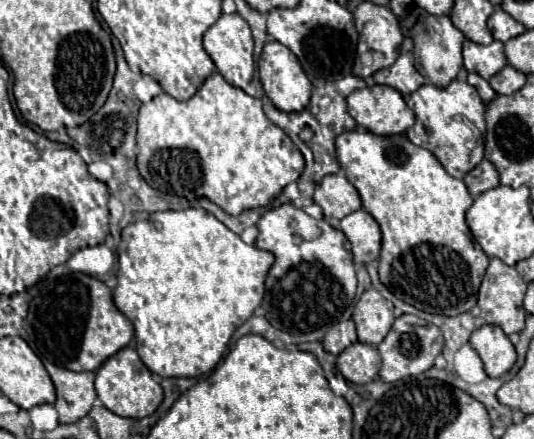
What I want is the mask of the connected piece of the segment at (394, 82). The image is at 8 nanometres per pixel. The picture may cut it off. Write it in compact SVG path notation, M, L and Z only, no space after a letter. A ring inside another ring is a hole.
M409 38L401 46L401 54L399 54L397 62L389 68L375 72L373 80L377 84L399 90L403 94L403 98L407 98L411 92L415 92L419 86L425 84L425 78L413 66L413 46L411 46Z

